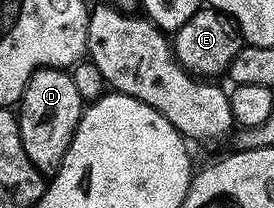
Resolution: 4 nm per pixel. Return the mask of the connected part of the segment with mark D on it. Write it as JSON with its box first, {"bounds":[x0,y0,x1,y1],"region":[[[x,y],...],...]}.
{"bounds":[18,66,86,176],"region":[[[55,66],[36,70],[30,76],[24,95],[18,103],[22,148],[26,148],[26,156],[32,161],[34,168],[38,168],[45,176],[58,172],[86,105],[85,99],[80,99],[79,84],[68,74],[71,73],[67,69]]]}

